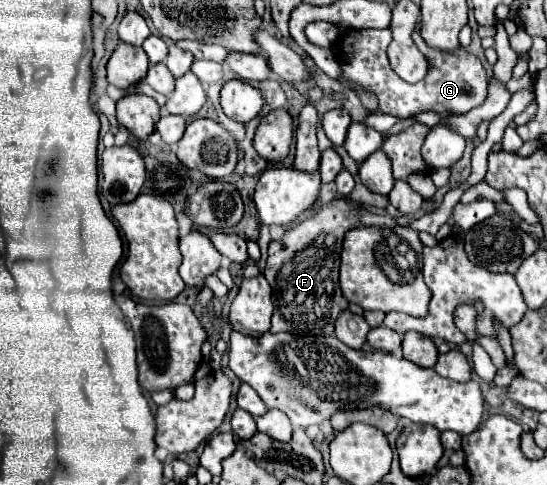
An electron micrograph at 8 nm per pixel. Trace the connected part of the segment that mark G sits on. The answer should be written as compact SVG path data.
M361 29L361 31L347 31L339 37L337 49L339 49L339 63L341 63L341 79L339 83L349 89L363 89L377 97L379 111L397 115L397 117L409 117L419 111L451 111L451 113L467 113L473 107L481 105L487 97L487 75L481 65L481 61L467 53L463 47L455 49L455 59L445 59L443 51L431 49L425 45L419 33L413 33L413 39L417 43L417 49L427 57L429 71L423 81L409 85L405 83L389 65L387 59L387 45L389 45L389 29Z

